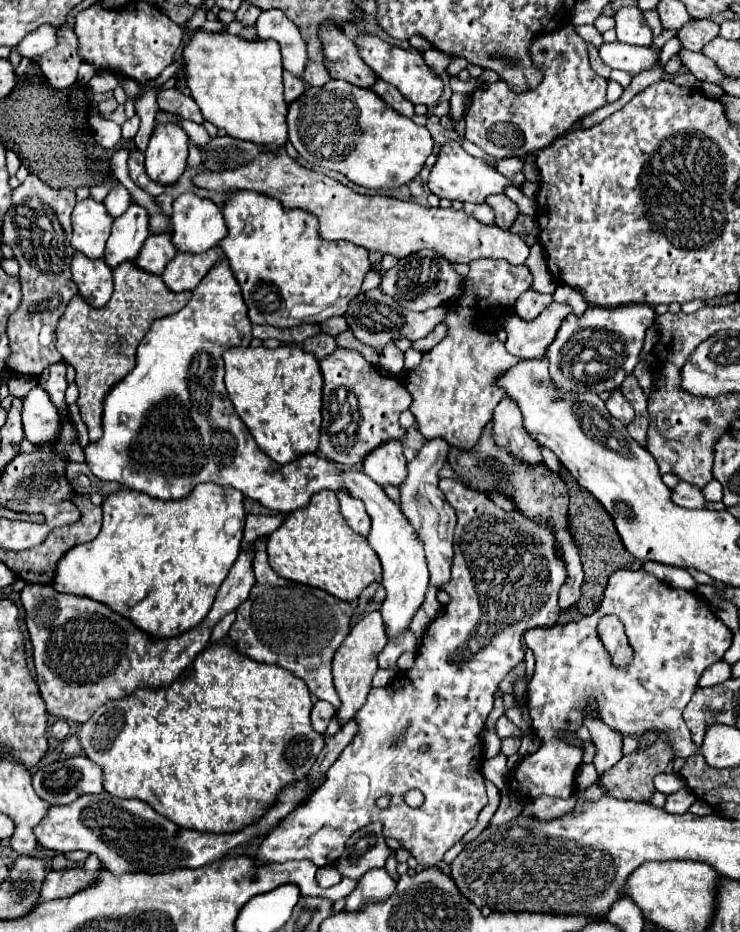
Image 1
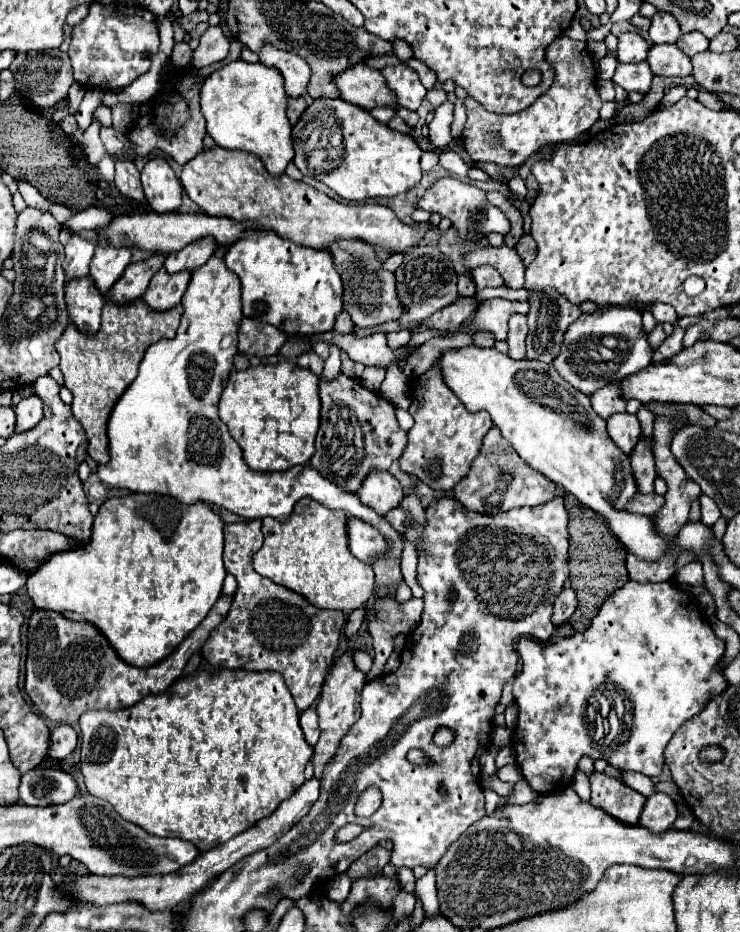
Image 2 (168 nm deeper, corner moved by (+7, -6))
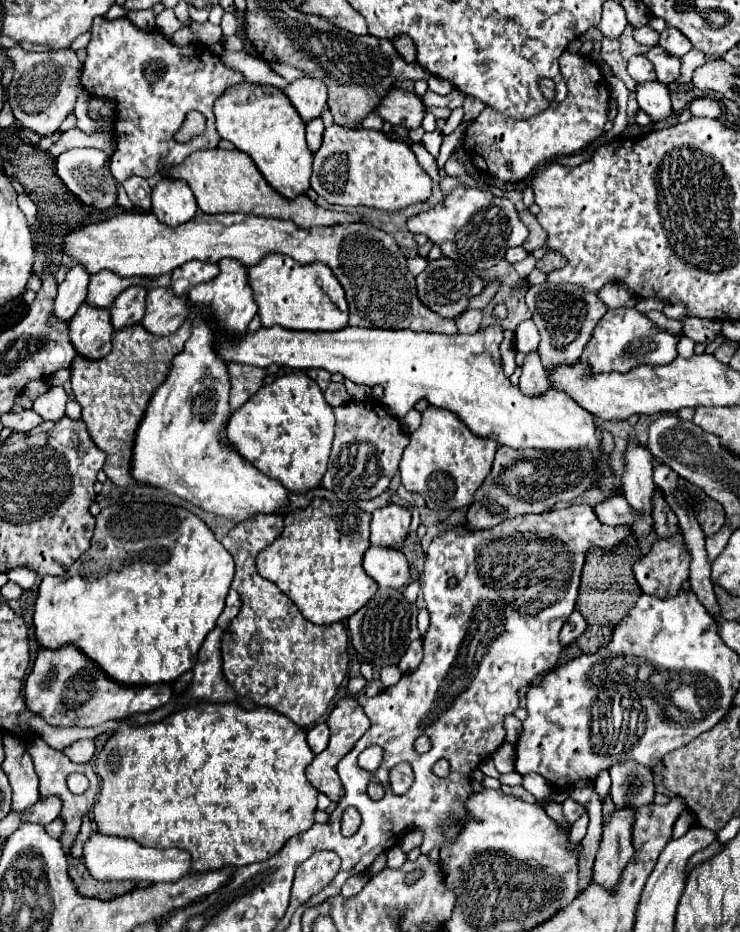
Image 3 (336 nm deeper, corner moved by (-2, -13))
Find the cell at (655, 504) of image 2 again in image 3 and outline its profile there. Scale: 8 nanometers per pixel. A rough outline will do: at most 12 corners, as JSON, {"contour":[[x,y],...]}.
{"contour":[[622,495],[594,507],[604,525],[632,525],[636,513]]}

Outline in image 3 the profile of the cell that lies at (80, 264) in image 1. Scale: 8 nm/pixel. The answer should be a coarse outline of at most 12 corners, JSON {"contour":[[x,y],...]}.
{"contour":[[86,303],[70,321],[78,355],[98,361],[112,349],[108,309]]}

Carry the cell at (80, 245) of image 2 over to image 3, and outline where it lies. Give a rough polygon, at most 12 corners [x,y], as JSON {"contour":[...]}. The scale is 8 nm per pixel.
{"contour":[[74,265],[58,285],[54,315],[70,323],[84,303],[90,275]]}

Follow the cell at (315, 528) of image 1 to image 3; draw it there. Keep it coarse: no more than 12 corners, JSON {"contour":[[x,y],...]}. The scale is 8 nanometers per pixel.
{"contour":[[314,497],[256,569],[308,621],[344,621],[378,589],[372,515]]}

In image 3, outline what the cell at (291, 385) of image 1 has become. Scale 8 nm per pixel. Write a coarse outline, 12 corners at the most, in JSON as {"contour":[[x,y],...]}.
{"contour":[[294,371],[230,419],[228,441],[292,493],[320,487],[334,413]]}

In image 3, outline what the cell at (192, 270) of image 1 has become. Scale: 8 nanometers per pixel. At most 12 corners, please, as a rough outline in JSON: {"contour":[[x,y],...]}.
{"contour":[[154,287],[140,321],[156,337],[188,317],[186,297]]}

